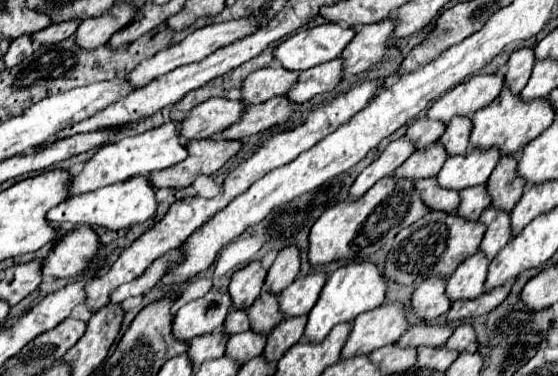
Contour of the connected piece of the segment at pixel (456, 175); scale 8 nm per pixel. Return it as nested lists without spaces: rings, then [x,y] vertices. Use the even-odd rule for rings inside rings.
[[[473,149],[467,155],[447,157],[443,169],[437,175],[437,183],[439,187],[451,189],[451,191],[483,185],[487,183],[497,161],[499,161],[499,151],[493,151],[493,149],[487,149],[487,151]]]

